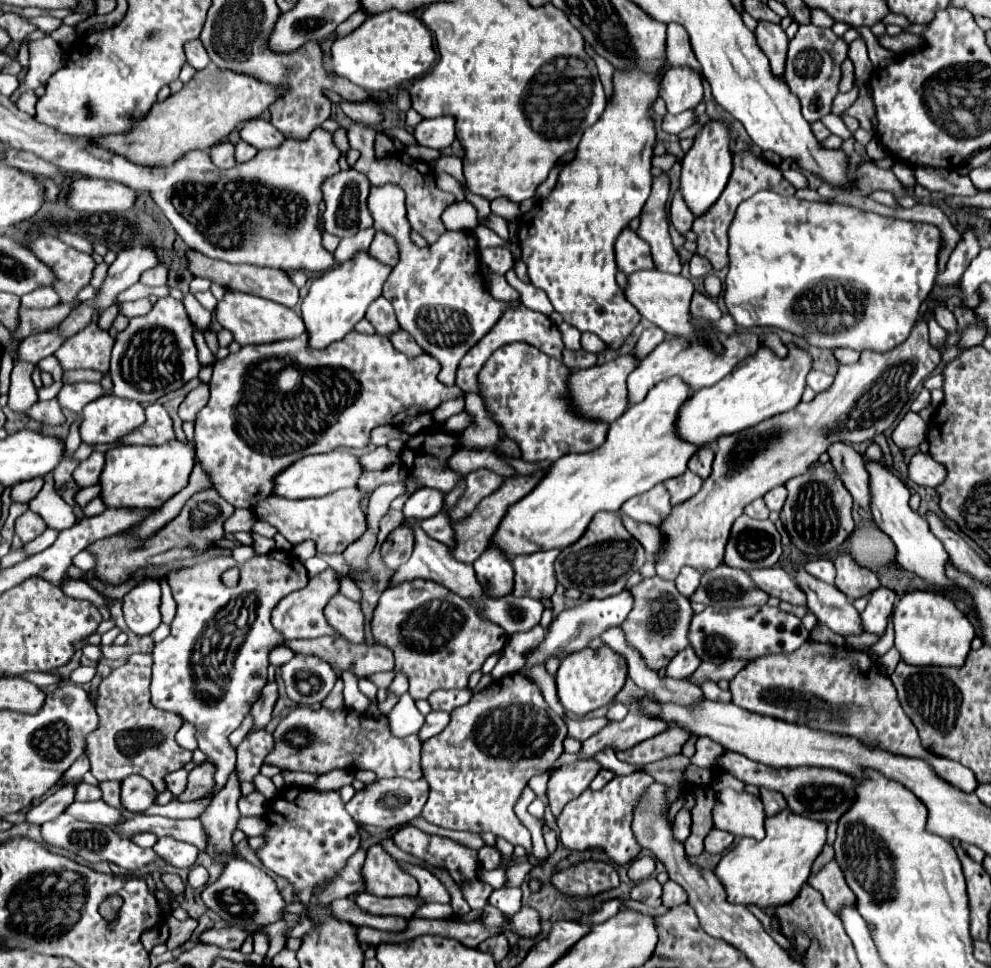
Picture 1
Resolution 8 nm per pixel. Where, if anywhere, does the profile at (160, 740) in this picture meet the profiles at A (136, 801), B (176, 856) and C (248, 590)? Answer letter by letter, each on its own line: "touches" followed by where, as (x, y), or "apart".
A: touches (141, 778)
B: apart
C: touches (150, 698)

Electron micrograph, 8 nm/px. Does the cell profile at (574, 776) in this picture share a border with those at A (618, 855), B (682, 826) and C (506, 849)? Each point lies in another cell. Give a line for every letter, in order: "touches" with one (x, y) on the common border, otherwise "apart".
A: touches (570, 800)
B: apart
C: apart

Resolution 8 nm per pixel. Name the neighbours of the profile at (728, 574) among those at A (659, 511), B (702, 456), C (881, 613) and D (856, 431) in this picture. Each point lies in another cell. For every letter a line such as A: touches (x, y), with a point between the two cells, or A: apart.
A: apart
B: apart
C: apart
D: touches (713, 569)

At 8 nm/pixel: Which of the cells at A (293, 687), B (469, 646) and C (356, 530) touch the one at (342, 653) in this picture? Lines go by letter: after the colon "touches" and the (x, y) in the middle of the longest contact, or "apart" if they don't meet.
A: touches (320, 659)
B: touches (393, 658)
C: apart

